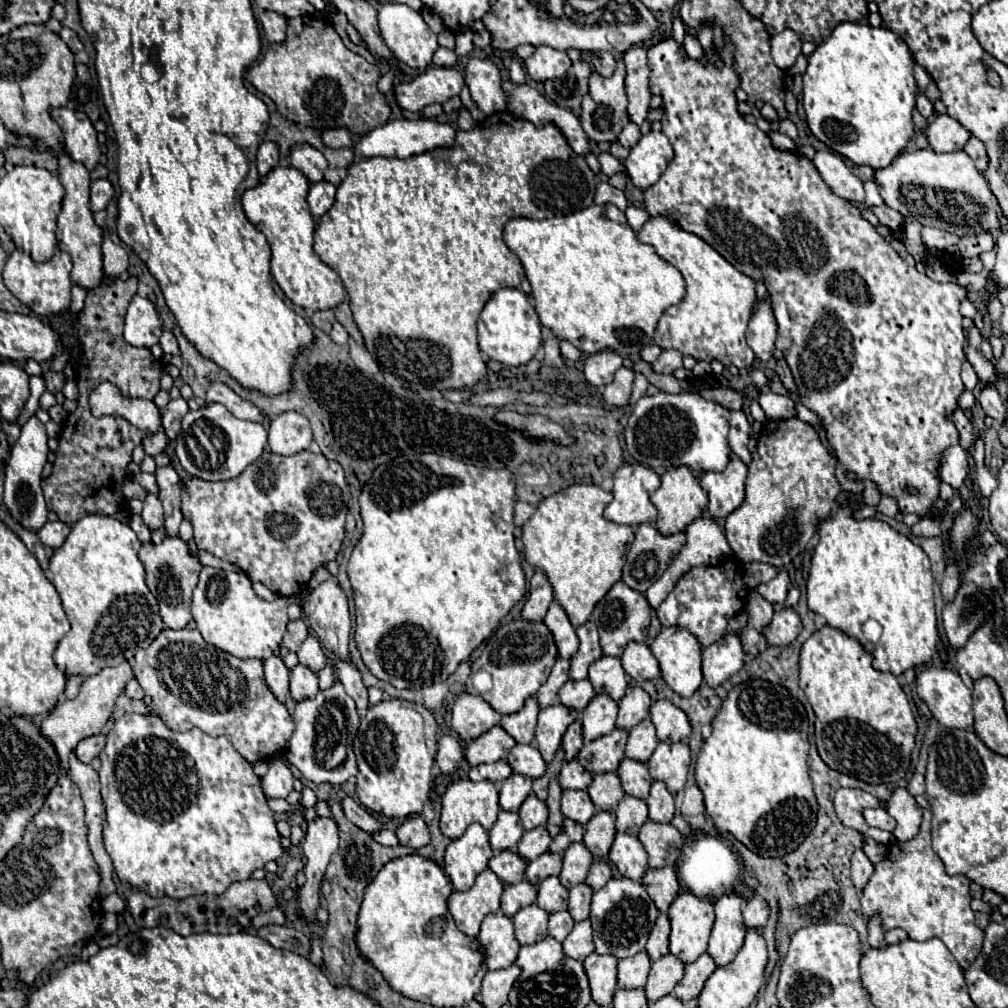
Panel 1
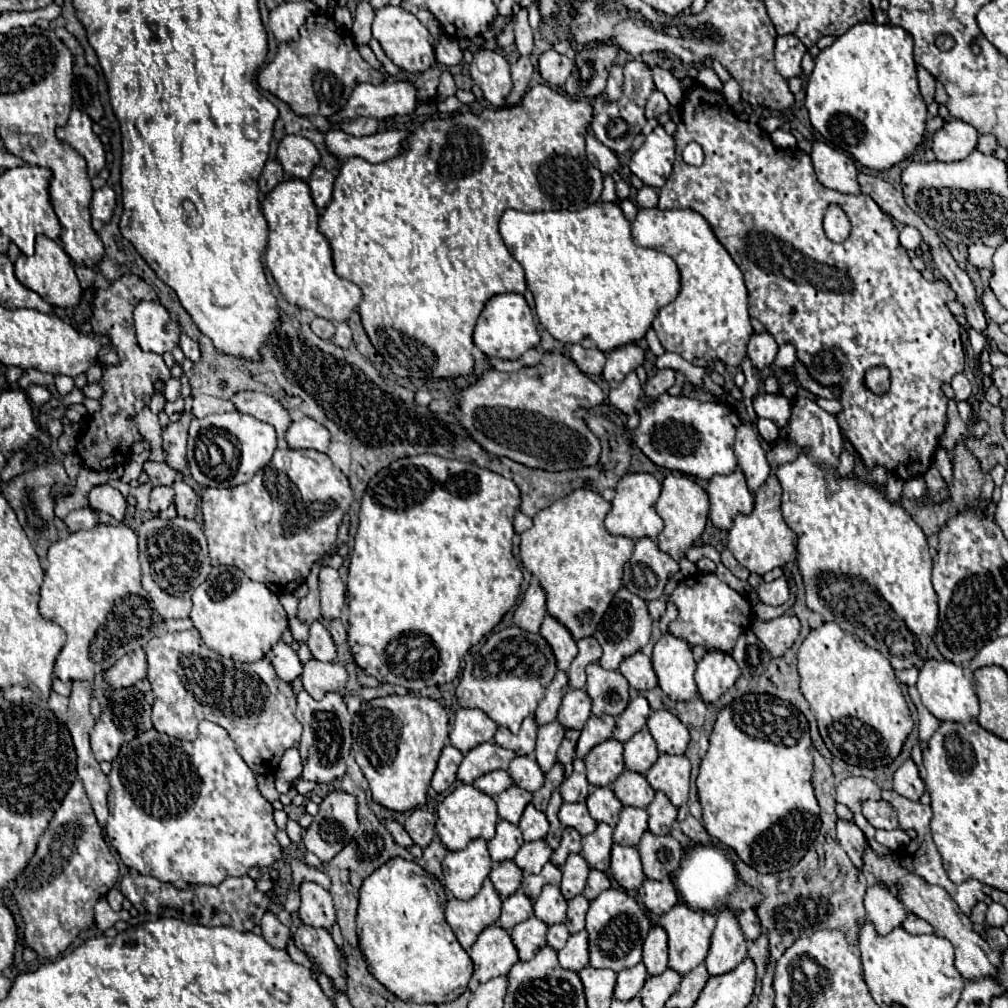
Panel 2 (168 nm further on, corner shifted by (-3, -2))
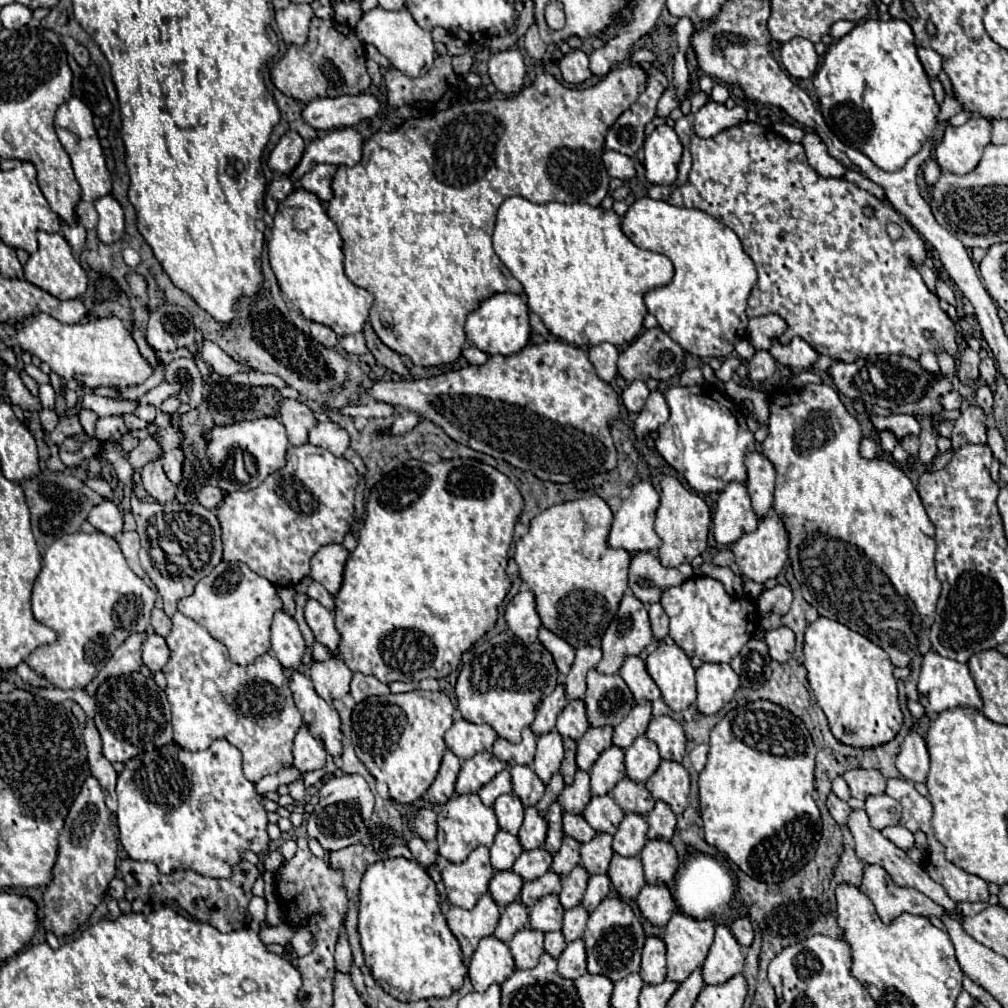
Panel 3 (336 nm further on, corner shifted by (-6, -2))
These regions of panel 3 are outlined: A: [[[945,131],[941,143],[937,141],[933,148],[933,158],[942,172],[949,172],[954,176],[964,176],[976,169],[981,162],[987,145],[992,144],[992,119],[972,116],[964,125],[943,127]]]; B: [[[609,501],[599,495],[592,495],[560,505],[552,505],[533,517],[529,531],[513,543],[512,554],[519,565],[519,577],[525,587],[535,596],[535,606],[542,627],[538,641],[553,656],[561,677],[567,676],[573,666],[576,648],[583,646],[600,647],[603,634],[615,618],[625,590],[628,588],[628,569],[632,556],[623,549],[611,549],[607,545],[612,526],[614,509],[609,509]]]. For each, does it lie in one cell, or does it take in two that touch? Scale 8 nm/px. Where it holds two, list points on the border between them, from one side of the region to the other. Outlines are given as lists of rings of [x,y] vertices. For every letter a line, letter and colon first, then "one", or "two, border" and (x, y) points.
A: one
B: two, border (542, 627), (548, 628), (575, 648)

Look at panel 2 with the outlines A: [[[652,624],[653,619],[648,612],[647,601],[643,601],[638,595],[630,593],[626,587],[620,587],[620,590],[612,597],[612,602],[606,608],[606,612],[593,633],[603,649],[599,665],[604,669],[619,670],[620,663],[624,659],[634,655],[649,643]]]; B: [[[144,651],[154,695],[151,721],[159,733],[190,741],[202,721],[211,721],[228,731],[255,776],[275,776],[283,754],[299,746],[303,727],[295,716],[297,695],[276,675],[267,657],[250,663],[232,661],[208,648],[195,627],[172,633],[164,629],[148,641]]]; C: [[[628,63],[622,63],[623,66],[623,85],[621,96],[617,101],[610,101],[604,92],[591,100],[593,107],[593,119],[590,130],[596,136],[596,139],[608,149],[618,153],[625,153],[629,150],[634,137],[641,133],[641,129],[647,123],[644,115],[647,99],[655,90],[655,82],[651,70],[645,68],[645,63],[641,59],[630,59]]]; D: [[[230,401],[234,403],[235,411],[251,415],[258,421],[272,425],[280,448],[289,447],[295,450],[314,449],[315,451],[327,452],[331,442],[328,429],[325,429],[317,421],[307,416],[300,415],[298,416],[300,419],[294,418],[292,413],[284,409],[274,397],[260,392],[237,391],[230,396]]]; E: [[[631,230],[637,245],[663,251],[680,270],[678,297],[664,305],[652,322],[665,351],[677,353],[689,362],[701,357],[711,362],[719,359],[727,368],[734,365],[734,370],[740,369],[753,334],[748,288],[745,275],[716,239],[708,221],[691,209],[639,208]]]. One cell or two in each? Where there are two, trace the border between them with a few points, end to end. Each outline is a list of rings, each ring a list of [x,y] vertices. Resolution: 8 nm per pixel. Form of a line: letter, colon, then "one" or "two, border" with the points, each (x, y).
A: one
B: one
C: one
D: two, border (294, 418), (284, 433), (283, 439), (287, 446)
E: one

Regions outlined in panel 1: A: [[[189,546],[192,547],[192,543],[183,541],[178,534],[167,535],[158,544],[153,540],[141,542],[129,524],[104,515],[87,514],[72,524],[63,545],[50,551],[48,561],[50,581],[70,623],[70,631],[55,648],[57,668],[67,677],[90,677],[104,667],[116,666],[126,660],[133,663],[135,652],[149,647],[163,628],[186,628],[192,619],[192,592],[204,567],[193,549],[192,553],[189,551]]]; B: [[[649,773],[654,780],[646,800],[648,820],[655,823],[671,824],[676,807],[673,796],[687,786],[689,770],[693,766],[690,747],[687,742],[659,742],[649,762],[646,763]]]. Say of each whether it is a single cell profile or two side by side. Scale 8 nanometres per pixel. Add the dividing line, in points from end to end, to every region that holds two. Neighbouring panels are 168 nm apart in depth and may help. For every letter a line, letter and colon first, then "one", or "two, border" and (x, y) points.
A: two, border (142, 542), (137, 558), (145, 572), (145, 584), (157, 601), (158, 614), (166, 627)
B: two, border (654, 781), (660, 780), (672, 796)

